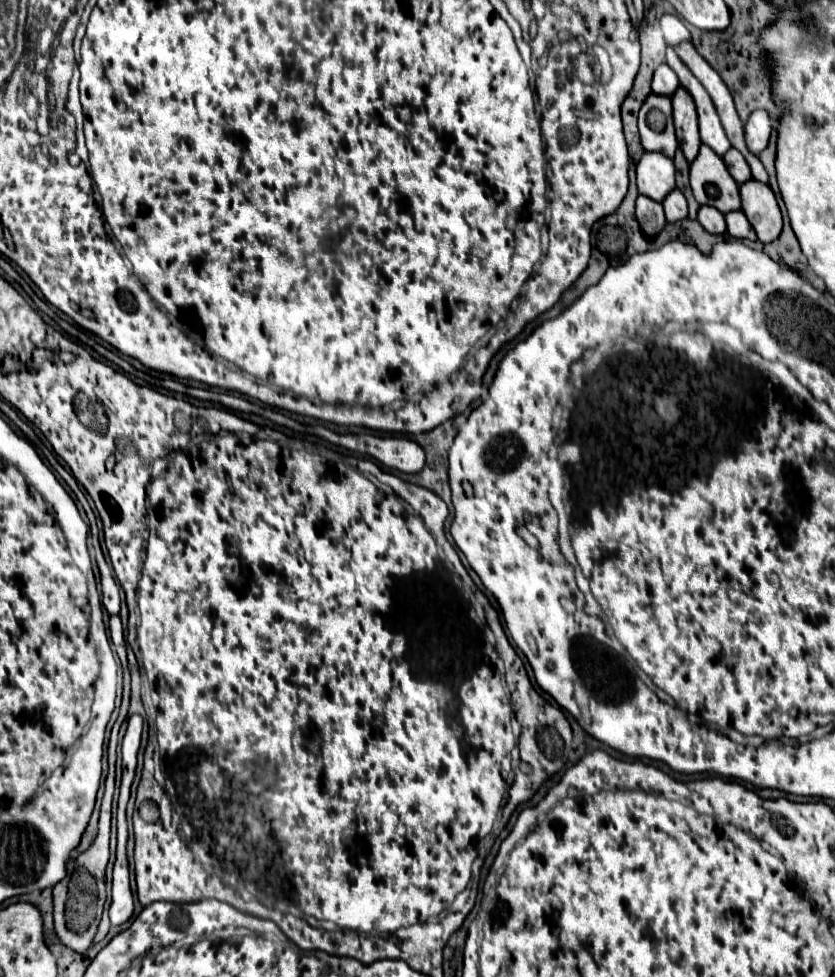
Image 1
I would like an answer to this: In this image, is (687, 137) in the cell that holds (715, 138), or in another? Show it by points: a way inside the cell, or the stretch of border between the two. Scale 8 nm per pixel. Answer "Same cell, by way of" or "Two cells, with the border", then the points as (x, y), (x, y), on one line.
Two cells, with the border (680, 87), (685, 88), (688, 95), (691, 95), (693, 102), (695, 102), (696, 115), (698, 116), (698, 131), (702, 144)

